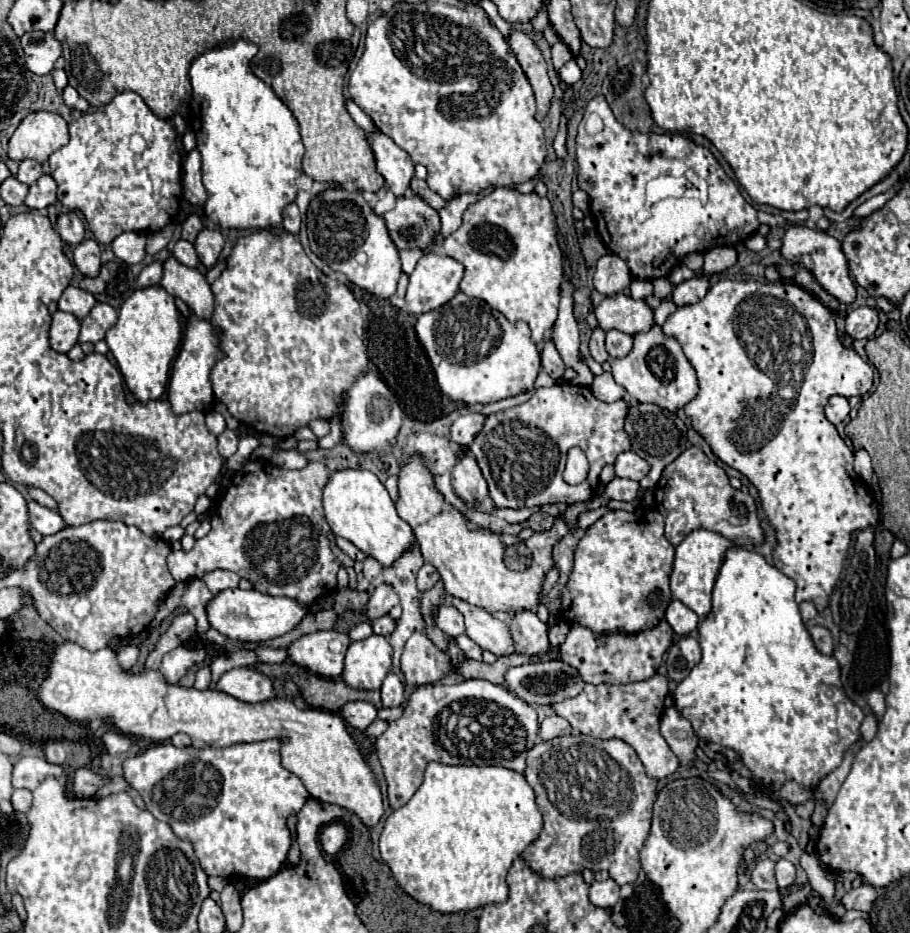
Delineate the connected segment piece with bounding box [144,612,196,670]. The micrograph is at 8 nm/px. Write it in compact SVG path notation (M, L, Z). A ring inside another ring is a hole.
M188 612L186 614L180 614L172 620L170 628L164 632L164 636L156 642L154 650L148 654L146 662L144 662L144 670L154 670L160 666L160 660L166 652L174 650L178 644L182 644L184 640L188 640L192 634L196 632L196 620L194 616L190 616Z

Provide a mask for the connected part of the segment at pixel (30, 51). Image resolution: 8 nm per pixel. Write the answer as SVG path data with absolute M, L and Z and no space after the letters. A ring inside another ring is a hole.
M26 32L22 38L22 48L26 54L26 66L30 72L44 76L50 74L56 60L62 54L62 44L54 38L52 32Z

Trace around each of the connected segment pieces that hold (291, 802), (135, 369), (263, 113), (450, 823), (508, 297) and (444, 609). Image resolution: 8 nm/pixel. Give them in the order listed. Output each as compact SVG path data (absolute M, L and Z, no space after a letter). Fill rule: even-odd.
M272 738L228 748L198 750L194 746L176 748L172 744L154 744L144 754L124 760L124 776L128 784L140 792L150 814L168 822L178 838L192 842L208 876L228 878L240 874L254 880L268 880L278 874L292 844L292 832L286 822L290 814L296 814L304 806L302 780L280 762L282 742L282 738Z
M162 286L138 288L120 308L116 326L106 334L106 344L116 358L116 364L132 390L142 400L162 398L170 378L170 366L178 354L182 342L182 316L174 298Z
M236 40L230 46L204 52L192 62L192 102L188 124L196 134L196 148L202 154L202 182L208 192L204 214L220 228L256 230L282 224L282 208L296 198L296 178L302 174L304 146L300 140L298 120L290 108L274 94L274 90L254 76L250 60L258 46L248 40Z
M430 762L424 772L424 782L412 800L386 818L380 836L380 854L400 888L414 900L438 912L466 912L506 900L508 870L524 848L538 838L540 830L542 814L524 774L502 766L446 766Z
M496 188L490 196L466 208L462 226L444 240L444 250L466 268L460 282L460 290L464 294L488 302L510 322L524 320L532 330L532 340L536 344L542 342L544 334L554 326L558 316L562 282L562 252L556 240L556 224L548 198L540 198L536 192L520 194L510 188Z
M440 604L438 614L436 614L436 624L442 632L446 632L452 638L464 634L464 620L462 620L462 614L458 612L456 606Z

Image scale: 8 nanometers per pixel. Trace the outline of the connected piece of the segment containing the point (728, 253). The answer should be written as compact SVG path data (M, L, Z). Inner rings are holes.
M722 246L722 248L714 248L710 252L704 254L704 278L708 280L714 274L724 272L726 268L732 268L738 260L738 252L732 246Z

